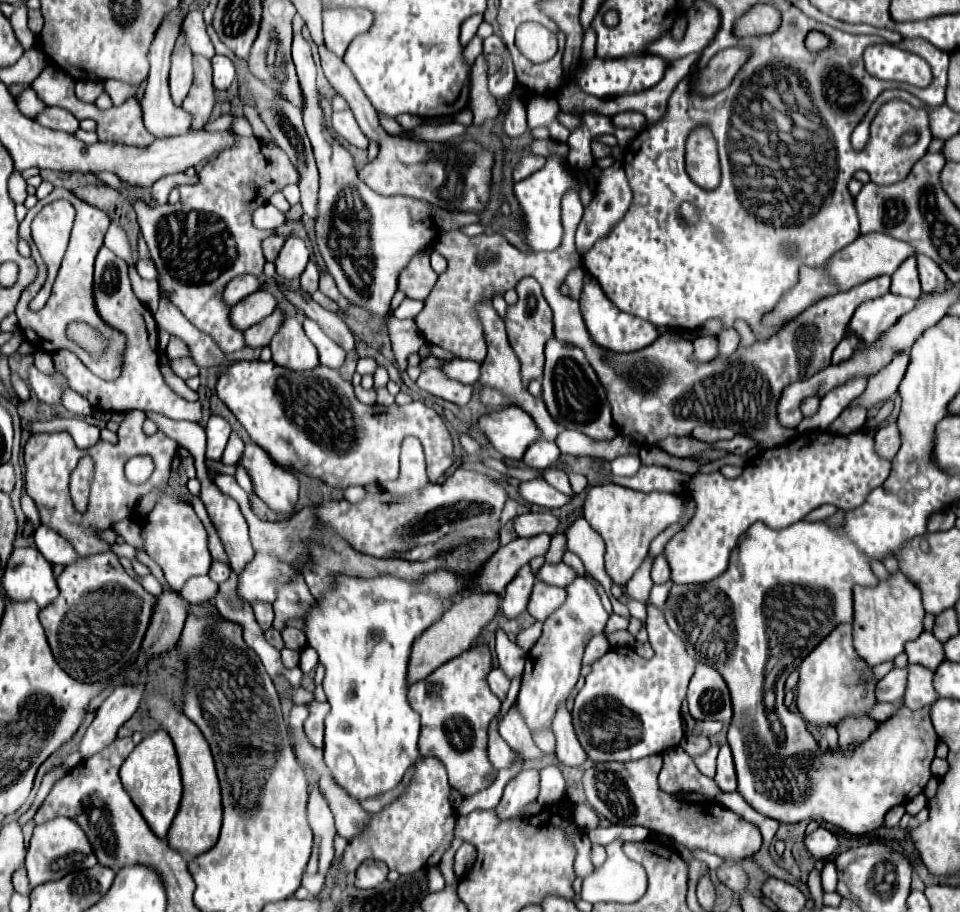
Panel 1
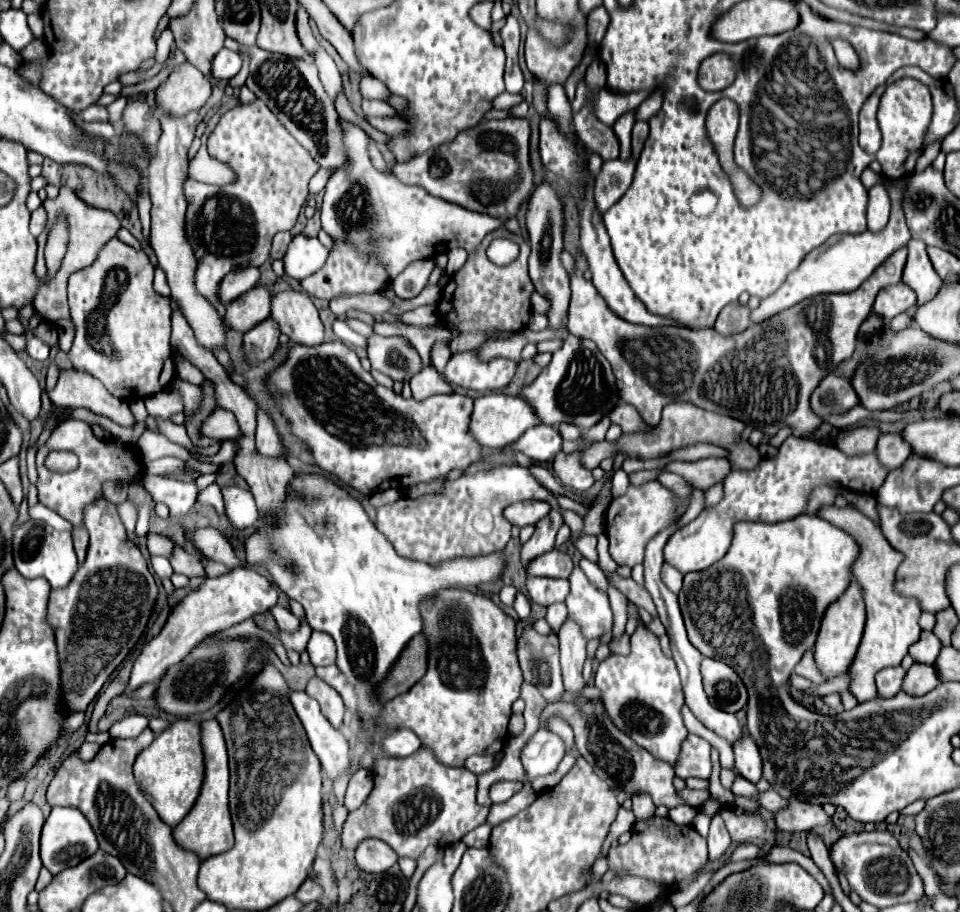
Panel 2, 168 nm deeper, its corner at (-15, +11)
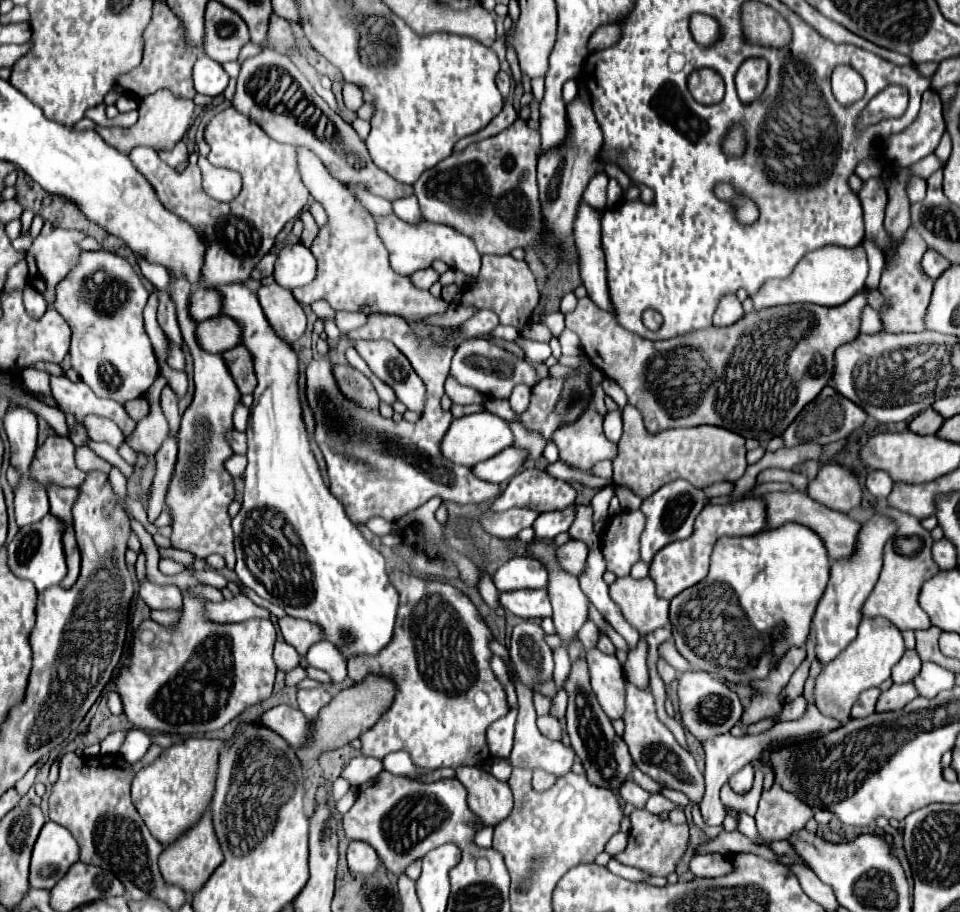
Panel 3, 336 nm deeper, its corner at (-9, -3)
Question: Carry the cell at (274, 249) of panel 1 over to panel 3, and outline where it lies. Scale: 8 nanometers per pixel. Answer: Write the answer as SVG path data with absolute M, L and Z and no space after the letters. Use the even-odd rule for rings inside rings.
M272 253L264 255L264 259L260 259L260 263L254 267L254 273L250 273L250 277L260 281L260 279L272 275L272 271L274 271L274 263L276 263L276 255L272 255Z

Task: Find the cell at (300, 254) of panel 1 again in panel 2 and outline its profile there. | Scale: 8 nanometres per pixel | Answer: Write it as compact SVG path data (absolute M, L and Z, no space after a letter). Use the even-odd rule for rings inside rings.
M296 235L292 239L292 245L288 245L288 251L284 255L284 271L288 277L302 281L304 277L316 273L320 265L324 265L328 257L326 247L316 239L308 235Z

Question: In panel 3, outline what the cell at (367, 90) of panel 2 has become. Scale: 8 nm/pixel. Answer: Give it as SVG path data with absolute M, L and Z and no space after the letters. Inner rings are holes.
M346 83L342 95L344 95L344 105L346 105L350 111L358 111L358 107L364 103L364 101L362 101L362 89L356 87L356 85Z

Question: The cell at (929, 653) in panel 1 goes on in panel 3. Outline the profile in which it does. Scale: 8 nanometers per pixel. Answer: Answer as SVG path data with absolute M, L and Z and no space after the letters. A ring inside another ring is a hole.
M914 649L906 651L902 655L902 659L892 669L892 681L894 683L908 683L908 681L912 681L918 675L920 667L922 667L922 663L920 663L916 651Z

